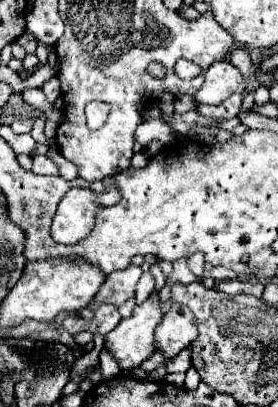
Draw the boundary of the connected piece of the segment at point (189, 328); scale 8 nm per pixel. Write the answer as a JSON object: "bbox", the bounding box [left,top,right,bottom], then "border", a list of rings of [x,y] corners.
{"bbox":[155,303,197,357],"border":[[[173,303],[161,325],[155,329],[155,345],[167,357],[175,357],[181,349],[189,347],[197,335],[197,321],[191,309],[187,305]]]}

